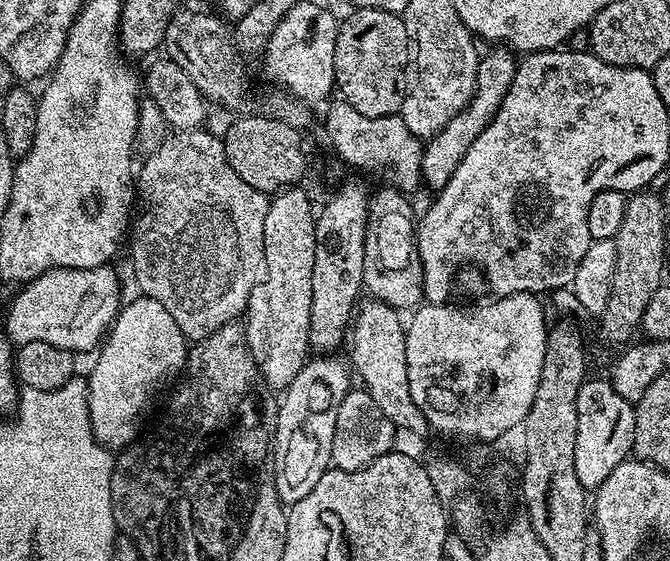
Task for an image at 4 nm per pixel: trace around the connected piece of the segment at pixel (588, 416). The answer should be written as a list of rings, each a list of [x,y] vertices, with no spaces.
[[[585,379],[578,390],[578,438],[574,442],[574,471],[578,474],[578,482],[586,490],[595,490],[614,474],[614,470],[623,460],[629,459],[634,442],[634,426],[636,425],[636,409],[633,401],[622,398],[618,390],[612,385],[611,379]]]

